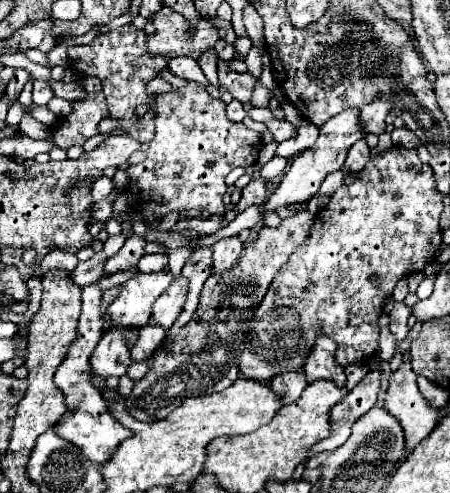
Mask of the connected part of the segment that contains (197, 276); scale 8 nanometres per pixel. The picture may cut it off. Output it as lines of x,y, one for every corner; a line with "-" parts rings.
203,246
203,248
195,248
189,256
189,260
183,266
183,276
189,280
189,292
185,298
185,308
181,312
181,316
175,320
175,324
169,328
165,342
175,338
179,334
179,330
191,320
193,312
197,310
199,304
199,292
205,284
205,280
211,276
211,248

